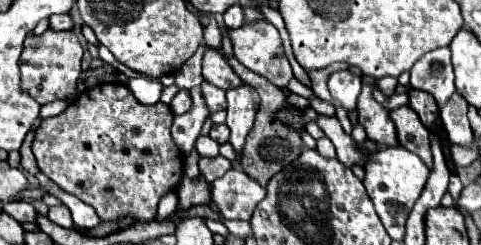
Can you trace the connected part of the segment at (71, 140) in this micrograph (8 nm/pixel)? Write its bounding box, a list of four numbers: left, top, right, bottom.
[33,83,183,223]

